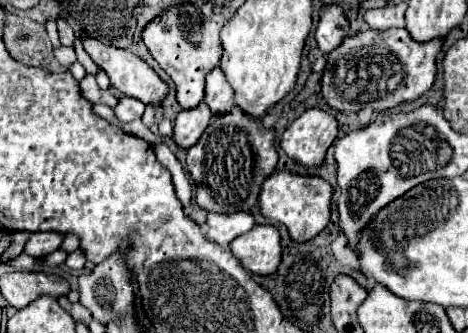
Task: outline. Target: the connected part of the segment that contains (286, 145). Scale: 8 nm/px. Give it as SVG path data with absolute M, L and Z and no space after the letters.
M307 109L281 135L281 149L301 167L319 167L335 137L337 121L321 109Z

